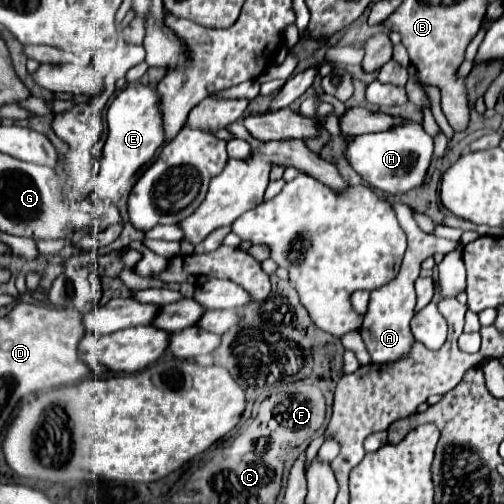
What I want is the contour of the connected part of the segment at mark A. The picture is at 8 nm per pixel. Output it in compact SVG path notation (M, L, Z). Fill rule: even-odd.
M397 202L397 204L391 204L395 214L397 214L397 220L401 224L401 228L405 230L407 234L407 240L409 240L409 246L407 246L407 252L405 252L405 258L403 258L403 264L401 264L401 270L399 274L387 284L387 286L381 286L377 290L371 292L371 300L369 300L369 308L367 308L367 314L363 316L363 324L361 324L361 338L365 342L365 348L371 356L371 360L375 364L385 364L385 362L397 362L397 360L403 360L405 356L409 356L411 348L413 348L413 334L411 334L411 318L415 316L415 290L413 290L413 282L415 278L419 276L419 270L421 270L421 262L437 252L441 254L447 254L451 250L455 250L461 242L451 242L451 240L443 240L443 238L437 238L437 236L431 236L431 234L425 234L413 220L411 216L411 208Z

